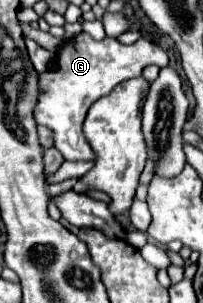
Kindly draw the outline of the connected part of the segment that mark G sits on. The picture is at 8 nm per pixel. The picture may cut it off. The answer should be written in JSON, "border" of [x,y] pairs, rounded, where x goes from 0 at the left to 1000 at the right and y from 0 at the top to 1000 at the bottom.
{"border":[[[404,102],[374,122],[355,122],[325,142],[305,142],[296,168],[276,175],[266,215],[227,241],[207,241],[187,254],[187,340],[167,353],[167,393],[177,393],[187,413],[217,413],[217,419],[256,426],[266,485],[305,505],[305,518],[325,531],[463,531],[473,525],[443,472],[424,465],[424,452],[404,439],[404,406],[424,393],[424,373],[433,373],[443,347],[473,327],[532,314],[581,274],[660,261],[660,254],[690,254],[690,241],[700,241],[700,228],[719,215],[818,221],[828,215],[828,182],[818,182],[818,168],[798,155],[778,155],[768,142],[749,142],[749,135],[709,129],[709,122],[690,122],[660,149],[601,149],[581,129],[542,129],[542,122],[512,122],[502,135],[463,135],[433,109]]]}

